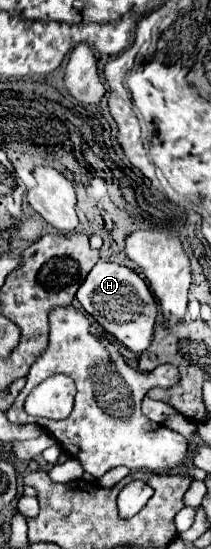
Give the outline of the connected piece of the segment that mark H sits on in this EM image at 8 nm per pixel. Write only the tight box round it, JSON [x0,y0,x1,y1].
[75,262,157,354]

